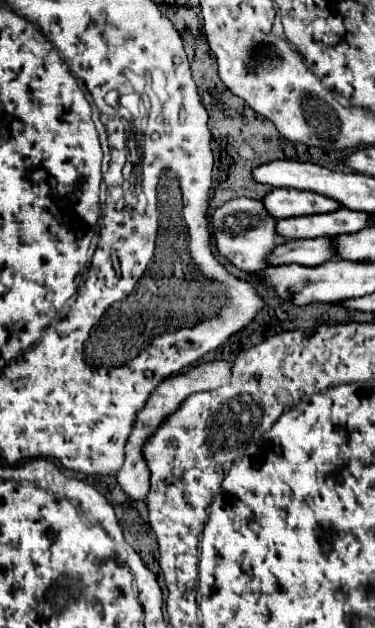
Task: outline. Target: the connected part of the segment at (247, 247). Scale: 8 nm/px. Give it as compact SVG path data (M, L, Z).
M236 197L212 213L212 233L218 245L218 251L232 265L248 273L258 273L258 271L268 269L270 267L268 257L274 253L274 249L280 247L282 243L288 243L288 239L276 233L274 229L276 223L278 219L266 211L262 201L248 199L248 197Z

